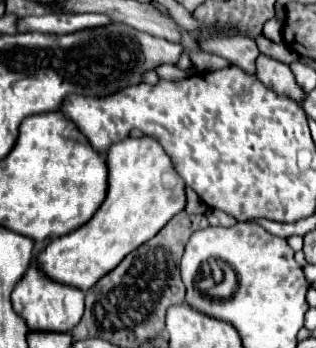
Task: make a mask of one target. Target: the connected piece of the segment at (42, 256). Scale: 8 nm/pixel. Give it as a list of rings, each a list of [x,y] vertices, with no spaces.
[[[127,137],[107,151],[109,191],[97,213],[79,229],[53,239],[37,255],[41,269],[59,283],[87,291],[121,259],[149,241],[165,223],[185,209],[185,181],[175,171],[171,157],[155,137]]]

